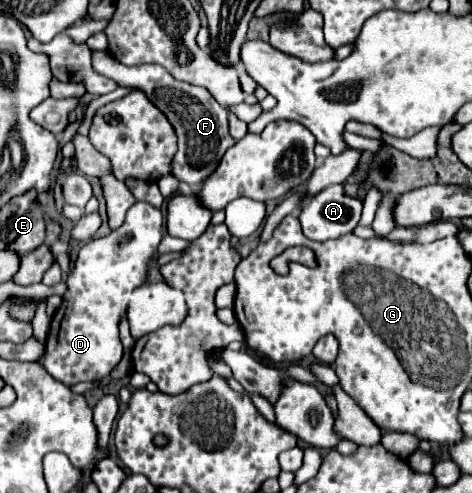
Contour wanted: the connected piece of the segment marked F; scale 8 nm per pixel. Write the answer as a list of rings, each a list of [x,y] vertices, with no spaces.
[[[92,52],[92,66],[98,74],[116,80],[118,86],[144,92],[148,100],[152,100],[152,104],[156,104],[156,108],[164,112],[164,116],[174,126],[178,136],[178,152],[172,160],[172,174],[182,184],[188,184],[184,188],[188,188],[190,192],[194,188],[200,188],[202,180],[208,174],[212,174],[212,170],[216,170],[224,152],[232,144],[236,144],[236,140],[228,132],[228,112],[214,100],[214,96],[206,88],[178,82],[162,66],[152,66],[152,64],[142,64],[132,68],[122,66],[114,62],[112,56],[108,56],[108,52]]]

